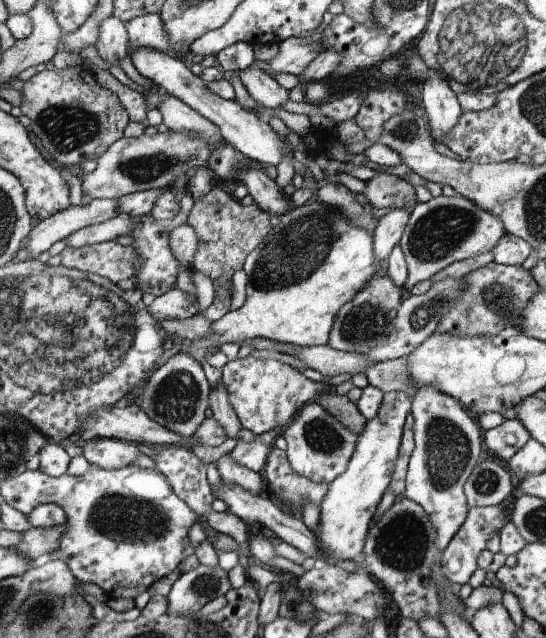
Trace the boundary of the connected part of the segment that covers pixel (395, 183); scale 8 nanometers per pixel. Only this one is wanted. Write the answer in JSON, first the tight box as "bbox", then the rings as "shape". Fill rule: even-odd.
{"bbox":[362,172,417,208],"shape":[[[377,172],[373,179],[366,182],[362,193],[367,201],[376,208],[399,208],[417,204],[416,191],[405,179],[395,175]]]}

